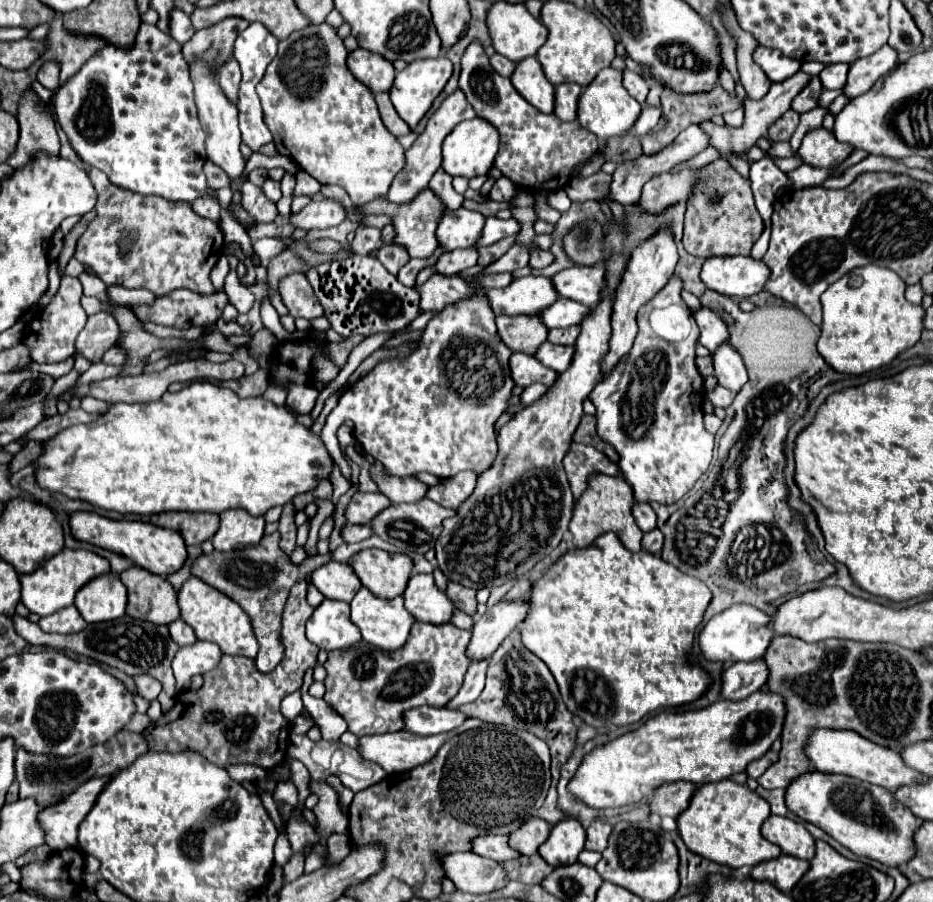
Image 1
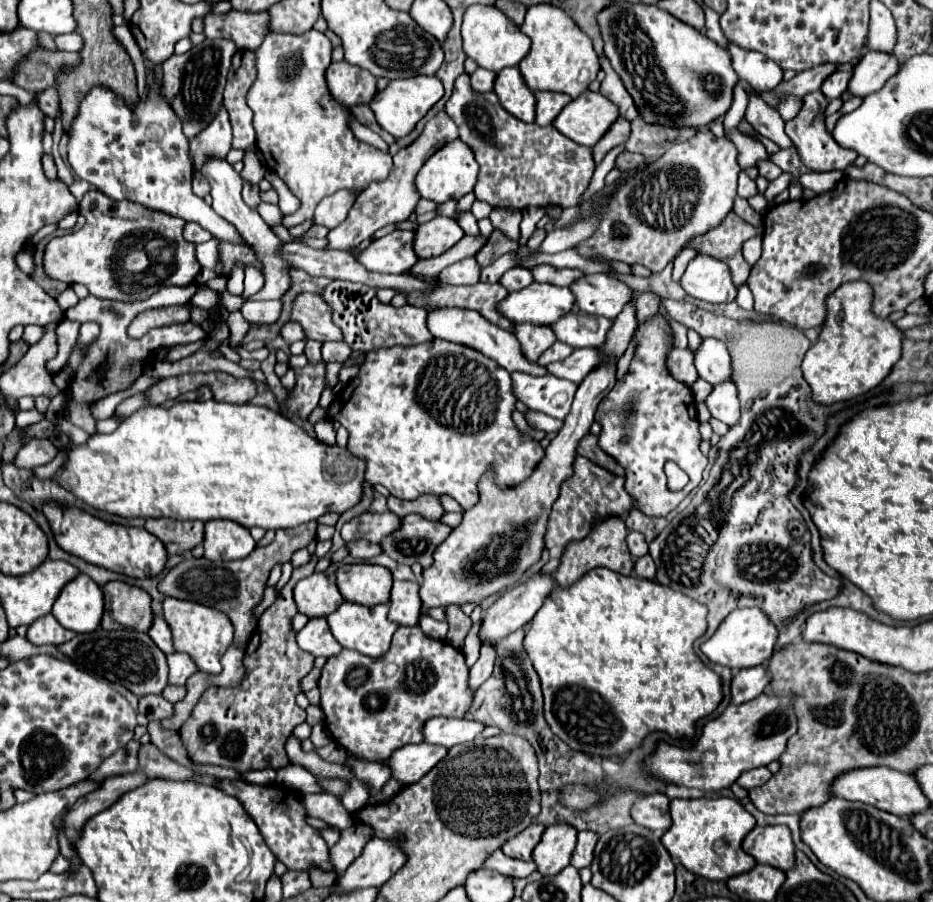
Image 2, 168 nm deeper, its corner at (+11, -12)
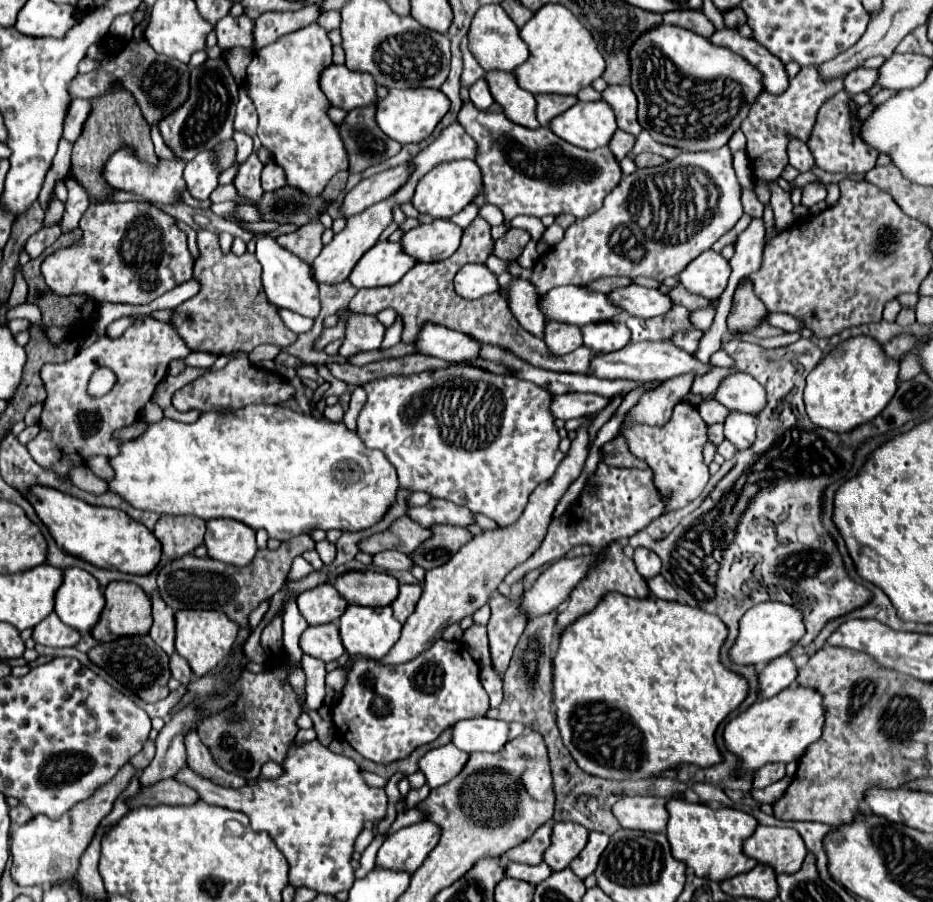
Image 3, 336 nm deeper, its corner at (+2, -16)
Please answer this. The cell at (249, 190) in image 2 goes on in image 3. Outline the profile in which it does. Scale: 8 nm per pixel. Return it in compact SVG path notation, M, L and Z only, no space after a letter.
M251 154L241 166L239 172L235 176L235 188L237 194L253 204L257 204L263 196L263 188L261 188L261 172L263 172L263 164L257 158L257 154Z

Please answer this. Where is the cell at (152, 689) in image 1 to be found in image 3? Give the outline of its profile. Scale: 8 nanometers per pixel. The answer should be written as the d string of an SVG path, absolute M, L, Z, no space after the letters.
M189 730L185 736L185 746L187 746L187 764L189 768L193 768L197 774L213 780L215 784L221 786L229 786L229 788L241 788L247 784L245 778L237 776L237 774L229 774L223 768L219 768L217 764L213 764L211 752L203 746L203 742L197 736L197 730Z

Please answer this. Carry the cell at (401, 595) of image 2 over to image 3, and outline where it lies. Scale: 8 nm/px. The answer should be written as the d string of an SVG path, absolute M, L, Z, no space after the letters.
M405 584L405 586L401 586L399 588L399 596L397 596L397 600L391 604L391 608L393 608L393 612L395 612L395 618L403 624L409 616L411 616L411 612L415 610L415 604L417 604L417 600L419 600L419 596L421 596L421 586L411 586L411 584Z

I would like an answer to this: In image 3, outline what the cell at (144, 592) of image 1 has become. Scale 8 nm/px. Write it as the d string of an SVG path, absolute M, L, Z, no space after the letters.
M111 582L105 588L105 610L101 614L101 620L97 626L91 630L93 638L97 642L109 642L111 634L115 636L135 636L135 634L147 634L153 626L153 608L151 608L151 598L131 582Z

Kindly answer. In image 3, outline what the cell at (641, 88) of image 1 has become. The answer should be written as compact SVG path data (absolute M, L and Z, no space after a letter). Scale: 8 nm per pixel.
M607 86L603 90L603 100L613 108L621 130L633 136L641 132L641 126L637 122L637 98L629 86Z

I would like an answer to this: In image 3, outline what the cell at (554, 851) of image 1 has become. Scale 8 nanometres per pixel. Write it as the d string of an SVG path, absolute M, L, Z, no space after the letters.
M557 822L553 826L551 846L543 854L543 858L551 866L551 870L553 872L565 870L587 844L587 836L589 836L589 832L581 824Z

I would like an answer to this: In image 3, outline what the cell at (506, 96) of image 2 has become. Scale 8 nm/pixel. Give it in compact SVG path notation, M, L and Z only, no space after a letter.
M487 72L485 78L495 102L503 106L509 120L525 128L539 128L535 116L535 96L527 90L521 90L513 72Z

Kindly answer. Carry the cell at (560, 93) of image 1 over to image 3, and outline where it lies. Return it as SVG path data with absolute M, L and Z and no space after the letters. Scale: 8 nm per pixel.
M537 94L537 120L541 126L549 126L553 118L569 110L573 104L579 102L577 96L559 96L559 94Z

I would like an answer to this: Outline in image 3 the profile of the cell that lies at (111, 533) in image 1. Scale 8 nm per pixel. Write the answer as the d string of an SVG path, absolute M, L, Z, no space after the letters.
M33 488L33 492L27 492L25 498L31 500L37 516L49 528L63 552L97 568L145 576L151 574L161 560L161 544L155 534L121 510L91 506L79 498L65 496L63 492L53 492L51 488Z

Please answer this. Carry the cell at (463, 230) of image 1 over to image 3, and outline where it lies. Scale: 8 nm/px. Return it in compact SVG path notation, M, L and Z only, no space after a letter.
M435 220L405 232L401 244L409 256L421 262L439 262L449 258L461 242L463 228L451 220Z

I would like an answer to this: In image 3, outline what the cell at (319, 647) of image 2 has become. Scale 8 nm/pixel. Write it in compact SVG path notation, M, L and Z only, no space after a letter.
M319 624L307 626L301 634L299 646L305 654L321 658L323 662L337 660L345 654L345 648L339 638L339 628L335 624Z

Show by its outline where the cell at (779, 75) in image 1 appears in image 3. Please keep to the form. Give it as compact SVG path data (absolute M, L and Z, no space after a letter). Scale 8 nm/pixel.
M729 28L717 30L711 36L711 42L737 52L749 64L753 64L763 74L763 90L767 90L769 94L783 94L785 92L785 88L789 84L785 66L777 58L773 58L767 48L761 48L761 44L757 44L755 40L743 38L735 30L729 30Z

